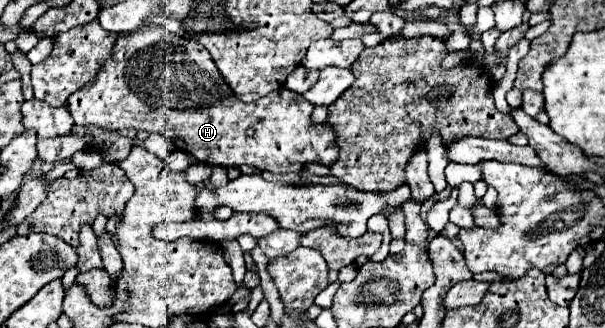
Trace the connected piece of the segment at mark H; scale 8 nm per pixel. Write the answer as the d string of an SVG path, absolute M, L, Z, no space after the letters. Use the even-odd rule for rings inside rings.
M161 25L141 27L133 35L119 37L115 41L115 53L111 59L103 63L103 69L99 69L95 81L87 85L87 89L77 89L67 99L67 109L77 125L97 125L111 131L143 129L147 133L161 133L175 149L181 149L193 155L199 163L209 165L253 165L271 173L299 173L309 161L331 165L339 155L333 129L323 123L311 125L313 105L307 103L303 95L289 89L279 89L257 103L243 103L231 93L203 45L185 37L177 37ZM249 127L255 129L251 137L247 135Z

